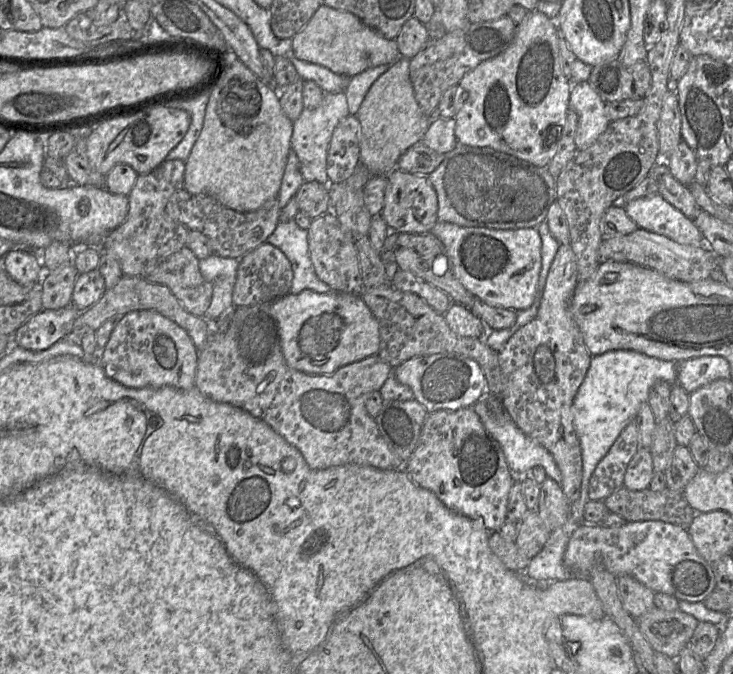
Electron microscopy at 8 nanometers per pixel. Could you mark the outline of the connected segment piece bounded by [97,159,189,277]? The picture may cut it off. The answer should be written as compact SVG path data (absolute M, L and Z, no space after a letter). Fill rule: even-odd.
M175 159L165 160L150 173L138 175L132 190L128 194L128 213L125 220L116 229L110 231L103 239L101 245L97 247L110 252L116 257L123 275L142 277L145 266L149 261L169 256L187 246L189 229L179 222L174 221L165 212L171 195L180 189L184 189L184 171L185 162Z

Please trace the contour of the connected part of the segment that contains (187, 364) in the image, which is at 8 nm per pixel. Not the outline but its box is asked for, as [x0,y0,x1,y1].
[100,310,198,387]

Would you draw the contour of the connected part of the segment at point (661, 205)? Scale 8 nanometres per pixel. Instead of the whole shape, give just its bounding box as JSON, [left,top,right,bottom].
[624,193,705,244]

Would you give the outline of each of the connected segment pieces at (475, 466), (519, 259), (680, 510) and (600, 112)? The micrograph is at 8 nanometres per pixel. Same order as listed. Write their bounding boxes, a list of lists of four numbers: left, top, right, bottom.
[[406,406,515,532],[430,221,542,311],[603,487,694,530],[569,81,610,150]]

